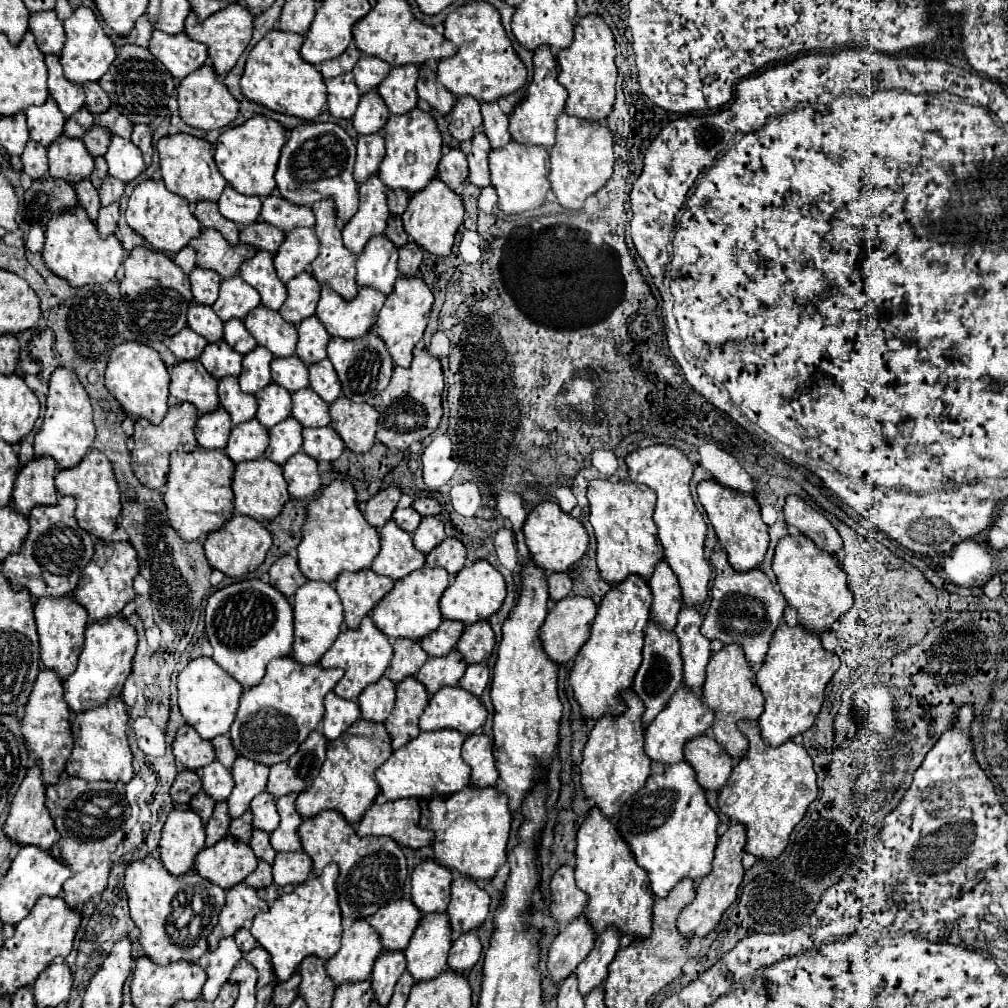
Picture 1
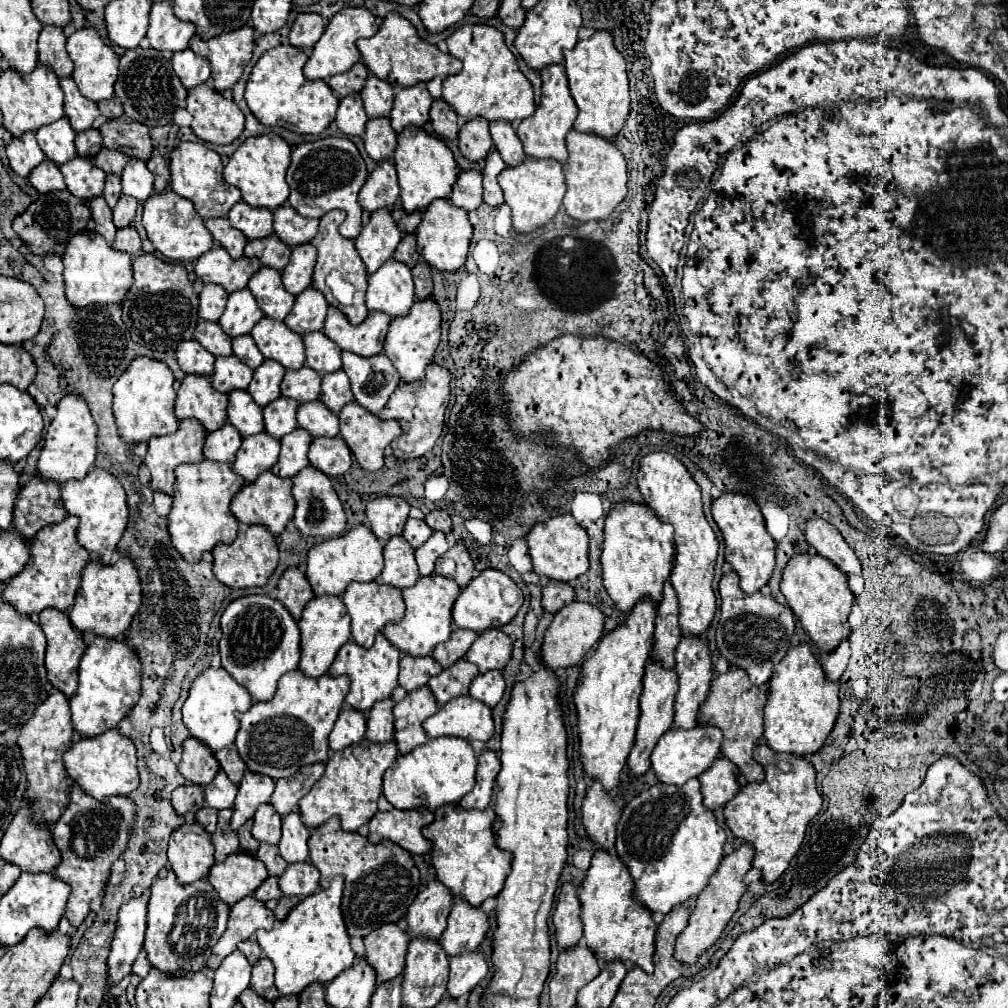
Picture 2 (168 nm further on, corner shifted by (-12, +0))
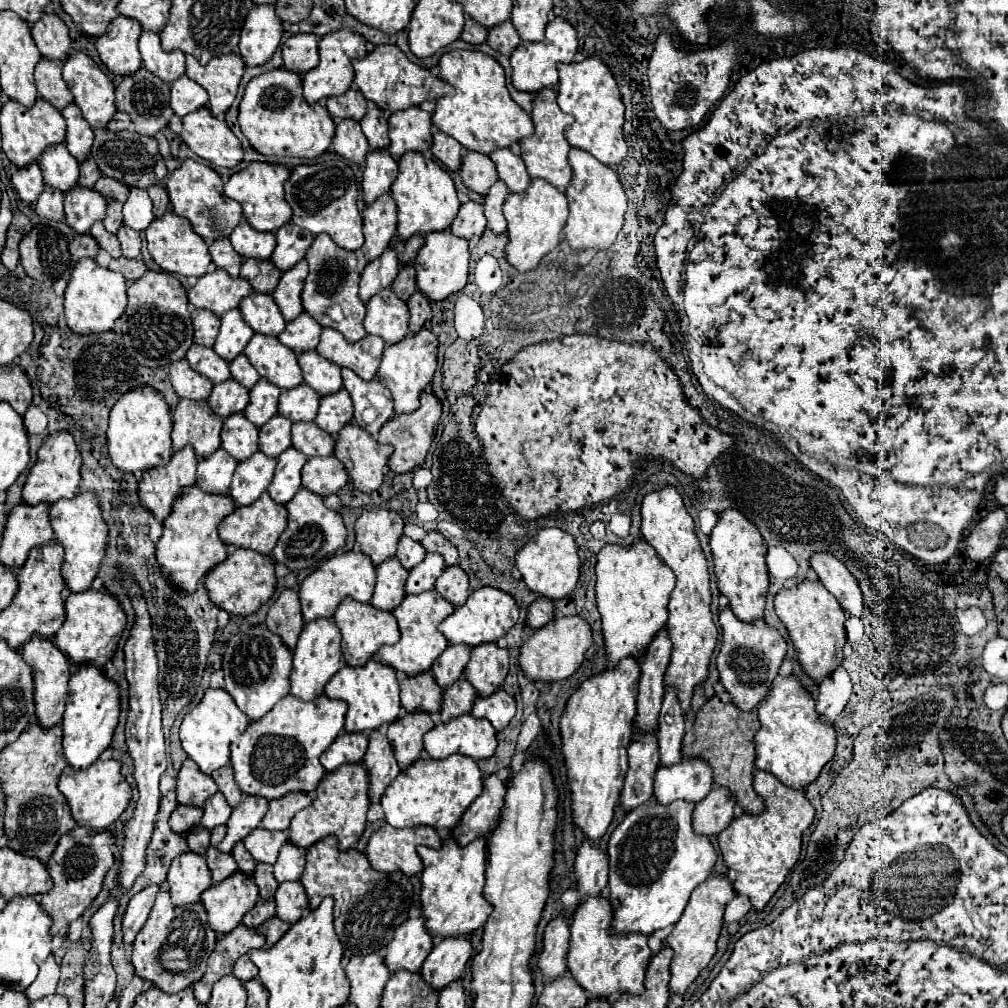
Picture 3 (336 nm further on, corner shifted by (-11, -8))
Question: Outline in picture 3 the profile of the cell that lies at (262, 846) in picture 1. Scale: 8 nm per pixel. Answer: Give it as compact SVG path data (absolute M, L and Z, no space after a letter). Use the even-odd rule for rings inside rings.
M259 863L255 873L253 873L253 879L255 883L259 885L259 893L261 897L273 897L275 891L277 891L277 879L273 875L273 865L269 863Z

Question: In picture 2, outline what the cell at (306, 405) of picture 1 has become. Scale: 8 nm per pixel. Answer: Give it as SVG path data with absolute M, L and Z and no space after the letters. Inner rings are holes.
M320 401L300 405L296 421L298 427L306 429L314 439L338 435L338 417L332 411L328 411L326 405L322 405Z

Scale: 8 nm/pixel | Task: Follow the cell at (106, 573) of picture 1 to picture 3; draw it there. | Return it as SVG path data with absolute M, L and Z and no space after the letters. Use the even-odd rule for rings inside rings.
M87 589L83 593L69 593L65 599L65 609L65 623L55 633L53 643L75 663L105 665L107 661L111 661L127 625L125 611L119 605L117 597L111 595L107 589Z

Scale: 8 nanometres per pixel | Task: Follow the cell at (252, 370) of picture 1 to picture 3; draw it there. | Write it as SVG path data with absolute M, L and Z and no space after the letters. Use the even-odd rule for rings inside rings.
M261 377L253 389L249 391L249 403L245 407L245 417L255 423L257 427L265 425L277 413L277 399L281 389L275 387L271 381Z

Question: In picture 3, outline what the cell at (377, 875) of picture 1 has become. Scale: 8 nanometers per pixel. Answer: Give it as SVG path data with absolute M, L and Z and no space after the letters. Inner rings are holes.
M329 835L307 849L307 865L301 883L305 885L311 909L319 907L321 899L327 895L335 897L335 931L343 943L345 957L367 955L387 947L395 927L407 919L413 903L413 885L409 877L401 871L375 871L359 851L339 851L335 835Z

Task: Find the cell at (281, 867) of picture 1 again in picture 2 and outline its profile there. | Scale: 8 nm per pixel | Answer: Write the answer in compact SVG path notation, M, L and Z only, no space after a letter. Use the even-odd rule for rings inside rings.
M292 863L280 877L284 897L308 897L318 891L320 873L310 863Z

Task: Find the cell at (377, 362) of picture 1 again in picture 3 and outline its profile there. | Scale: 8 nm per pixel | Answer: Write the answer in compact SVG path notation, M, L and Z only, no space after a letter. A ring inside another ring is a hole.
M341 369L343 387L349 391L355 407L355 421L367 433L377 437L383 423L387 423L395 415L393 397L387 387L379 383L379 379L365 381L351 369Z

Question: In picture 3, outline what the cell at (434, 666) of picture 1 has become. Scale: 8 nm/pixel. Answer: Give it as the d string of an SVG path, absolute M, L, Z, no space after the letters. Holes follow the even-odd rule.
M459 679L453 685L443 689L443 703L441 703L441 721L449 721L451 717L459 717L471 711L473 701L477 699L475 687L467 679Z

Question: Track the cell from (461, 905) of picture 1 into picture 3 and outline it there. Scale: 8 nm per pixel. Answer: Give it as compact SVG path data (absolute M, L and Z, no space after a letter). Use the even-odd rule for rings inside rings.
M467 935L463 937L445 937L441 939L431 955L425 959L421 973L427 983L435 989L443 989L449 981L455 981L465 971L467 961L473 955L473 945Z

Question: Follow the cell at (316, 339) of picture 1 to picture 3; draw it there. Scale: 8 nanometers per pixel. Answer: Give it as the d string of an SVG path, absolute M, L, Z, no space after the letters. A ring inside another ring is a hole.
M315 349L299 355L299 367L303 371L303 383L321 395L331 395L341 389L341 369L329 359L321 357Z

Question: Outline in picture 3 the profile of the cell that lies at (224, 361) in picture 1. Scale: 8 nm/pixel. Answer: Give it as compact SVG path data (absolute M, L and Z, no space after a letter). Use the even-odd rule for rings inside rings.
M229 379L229 381L213 385L213 391L211 391L207 403L209 401L211 401L211 409L217 415L227 417L227 415L233 415L233 413L239 413L245 409L245 405L249 401L249 391L239 381Z

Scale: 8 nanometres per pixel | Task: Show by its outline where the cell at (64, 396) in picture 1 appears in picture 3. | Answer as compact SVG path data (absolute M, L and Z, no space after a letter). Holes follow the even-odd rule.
M59 431L43 441L37 463L31 467L27 483L23 487L23 501L29 505L35 503L55 503L57 499L69 499L79 493L81 481L81 453L75 443L75 437L69 431Z

